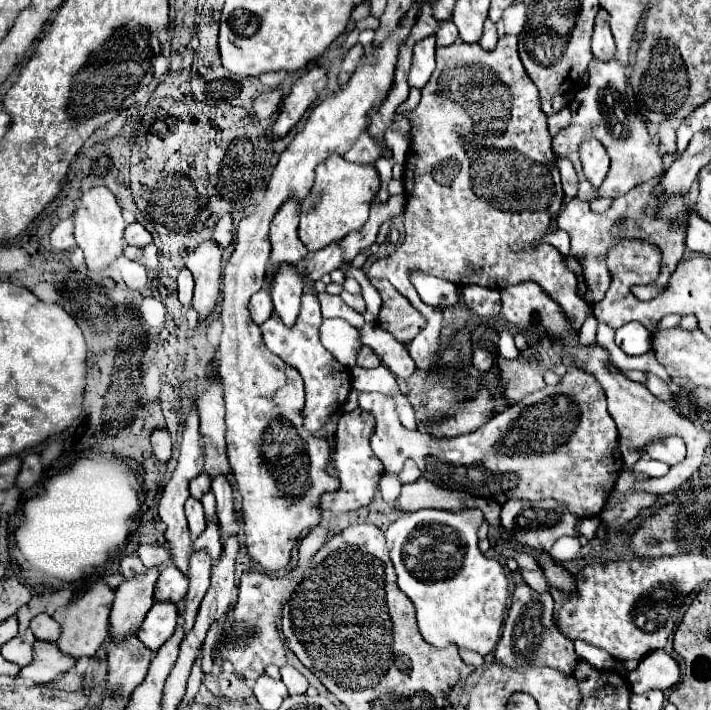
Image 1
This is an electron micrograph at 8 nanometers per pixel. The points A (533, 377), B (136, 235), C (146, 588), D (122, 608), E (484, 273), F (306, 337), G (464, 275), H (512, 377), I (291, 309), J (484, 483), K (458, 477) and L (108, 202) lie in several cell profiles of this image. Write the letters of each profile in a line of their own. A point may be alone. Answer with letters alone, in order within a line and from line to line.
A H
B
C D
E G
F
I
J K
L

